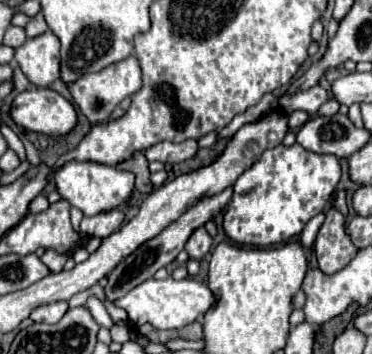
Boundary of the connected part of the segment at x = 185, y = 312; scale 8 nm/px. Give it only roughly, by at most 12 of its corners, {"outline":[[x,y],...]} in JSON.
{"outline":[[149,278],[113,304],[175,330],[215,302],[205,282]]}

